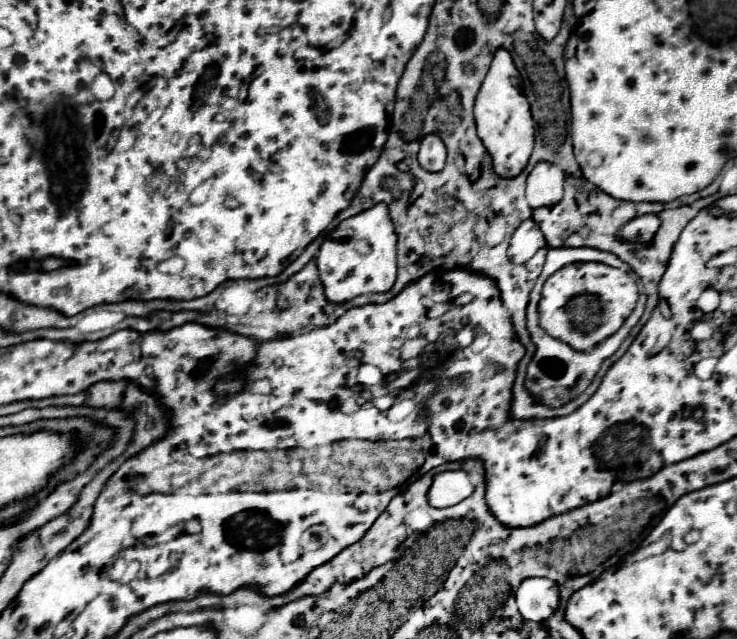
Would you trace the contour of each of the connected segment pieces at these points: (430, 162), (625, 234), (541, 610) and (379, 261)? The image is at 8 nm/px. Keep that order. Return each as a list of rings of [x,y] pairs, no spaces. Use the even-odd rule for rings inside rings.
[[[427,135],[421,139],[421,151],[419,151],[419,165],[429,171],[429,173],[437,173],[445,167],[445,159],[447,159],[447,151],[443,141],[437,135]]]
[[[641,215],[641,217],[631,219],[621,229],[621,237],[625,241],[651,241],[659,225],[661,225],[661,219],[657,215]]]
[[[525,579],[515,591],[515,599],[525,621],[541,623],[559,609],[559,587],[551,579]]]
[[[377,203],[375,207],[345,219],[335,231],[329,233],[329,237],[323,241],[319,255],[317,255],[317,267],[319,267],[319,279],[325,287],[327,301],[333,301],[337,305],[351,301],[353,297],[367,295],[367,293],[387,293],[397,277],[397,259],[395,259],[395,245],[397,235],[393,229],[393,223],[387,213],[385,203]],[[353,241],[369,241],[369,253],[357,253]]]

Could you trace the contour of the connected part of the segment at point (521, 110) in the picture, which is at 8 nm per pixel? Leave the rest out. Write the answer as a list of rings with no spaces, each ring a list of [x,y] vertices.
[[[497,49],[489,73],[475,99],[475,123],[477,135],[487,147],[493,159],[493,169],[499,177],[517,177],[527,165],[534,148],[537,123],[531,117],[531,107],[521,87],[523,81],[509,51]]]

